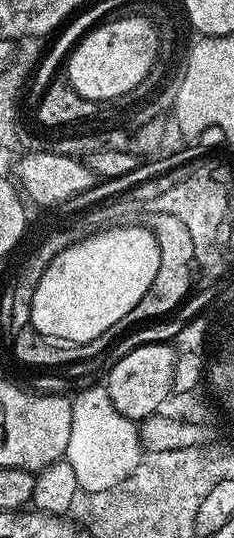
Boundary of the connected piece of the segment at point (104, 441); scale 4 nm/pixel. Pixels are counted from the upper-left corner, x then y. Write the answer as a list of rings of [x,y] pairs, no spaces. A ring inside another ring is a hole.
[[[104,385],[85,387],[78,395],[72,396],[73,408],[71,409],[71,441],[67,441],[64,462],[71,465],[75,472],[75,481],[78,488],[85,493],[99,493],[109,491],[112,487],[119,487],[133,474],[141,464],[143,448],[138,435],[138,424],[132,419],[123,417],[115,405],[111,405],[111,397]]]

